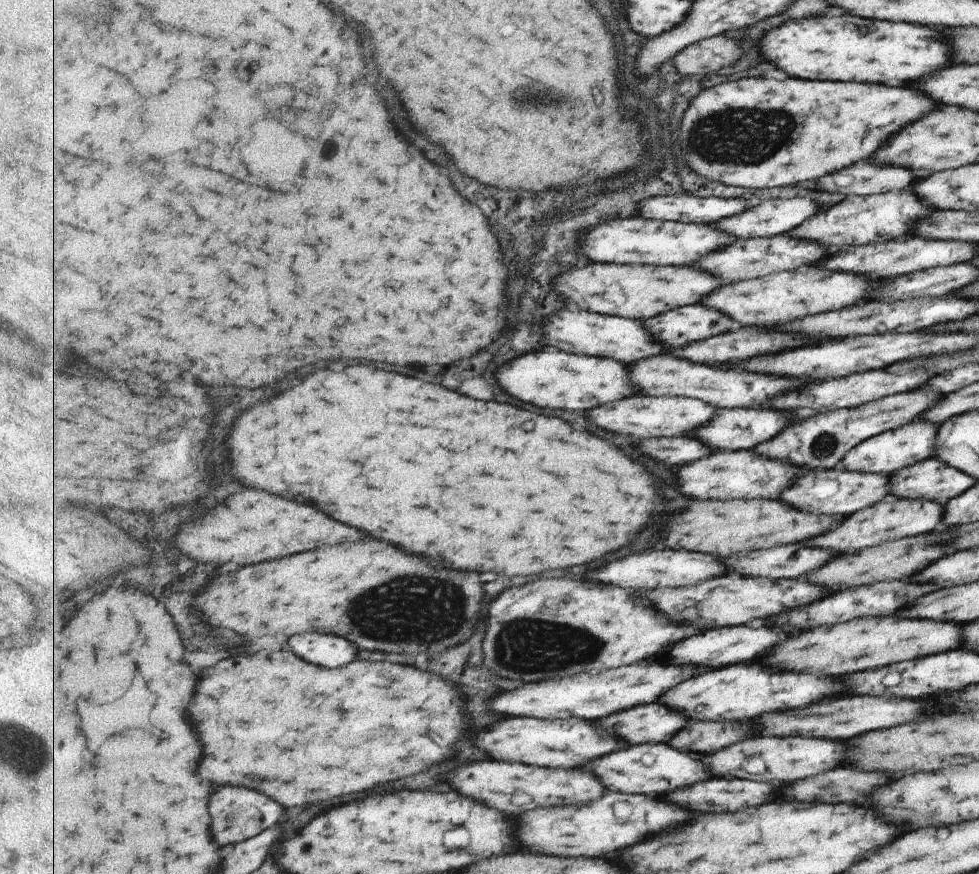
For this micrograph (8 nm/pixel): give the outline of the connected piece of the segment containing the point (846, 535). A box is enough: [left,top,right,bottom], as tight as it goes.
[803,494,942,555]

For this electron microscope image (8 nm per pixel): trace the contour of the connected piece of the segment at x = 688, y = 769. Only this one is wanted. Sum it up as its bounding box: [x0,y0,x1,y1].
[588,743,711,794]

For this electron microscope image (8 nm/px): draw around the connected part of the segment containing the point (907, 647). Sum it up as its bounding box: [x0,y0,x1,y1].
[763,616,962,676]

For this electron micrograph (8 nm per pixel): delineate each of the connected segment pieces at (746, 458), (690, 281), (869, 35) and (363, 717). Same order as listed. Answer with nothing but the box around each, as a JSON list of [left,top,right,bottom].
[[677,449,807,498],[555,262,736,322],[759,14,947,86],[189,650,465,806]]

